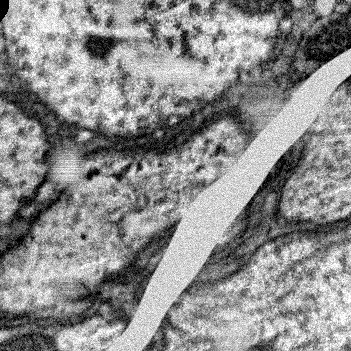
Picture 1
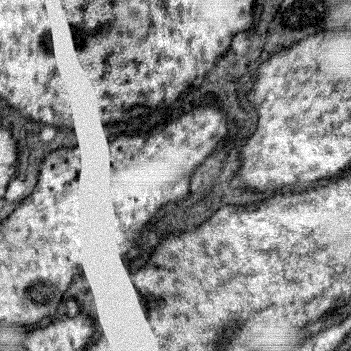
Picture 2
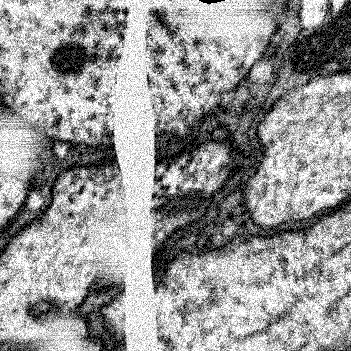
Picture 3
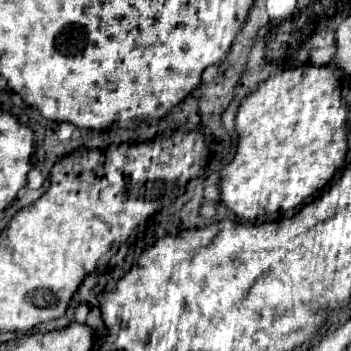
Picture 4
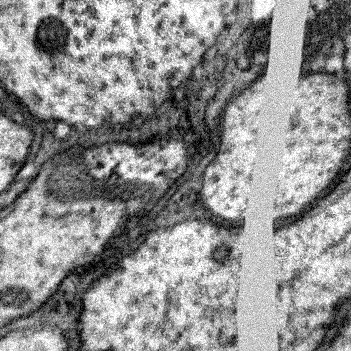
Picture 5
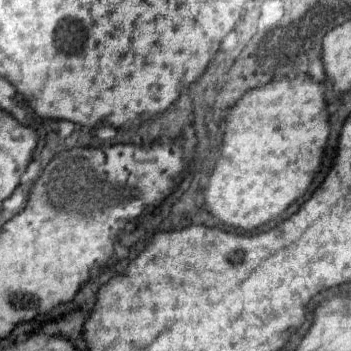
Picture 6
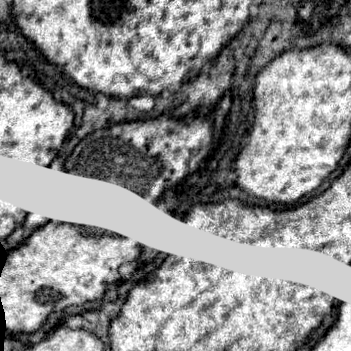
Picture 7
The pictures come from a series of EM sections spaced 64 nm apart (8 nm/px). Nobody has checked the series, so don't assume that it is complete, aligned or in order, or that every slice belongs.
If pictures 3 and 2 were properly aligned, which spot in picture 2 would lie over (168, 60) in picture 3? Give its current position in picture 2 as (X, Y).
(155, 32)

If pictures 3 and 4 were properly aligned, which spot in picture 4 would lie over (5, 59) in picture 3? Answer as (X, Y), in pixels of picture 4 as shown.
(8, 42)

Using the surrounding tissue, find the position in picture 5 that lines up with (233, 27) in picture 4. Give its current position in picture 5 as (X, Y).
(221, 25)

